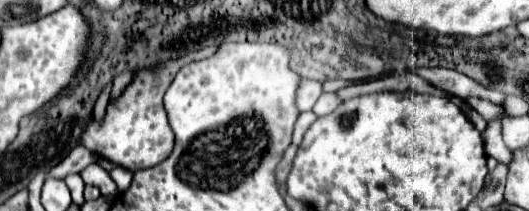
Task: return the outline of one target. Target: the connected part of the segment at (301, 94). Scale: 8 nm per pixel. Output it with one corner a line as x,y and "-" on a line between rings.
303,79
301,87
297,91
297,107
299,111
311,111
313,105
317,103
317,99
323,93
323,85
319,81
313,79

